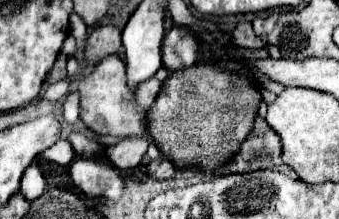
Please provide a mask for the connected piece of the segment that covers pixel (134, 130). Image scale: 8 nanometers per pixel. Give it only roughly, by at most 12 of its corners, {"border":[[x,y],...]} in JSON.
{"border":[[102,59],[80,85],[80,119],[96,135],[142,137],[126,65]]}

